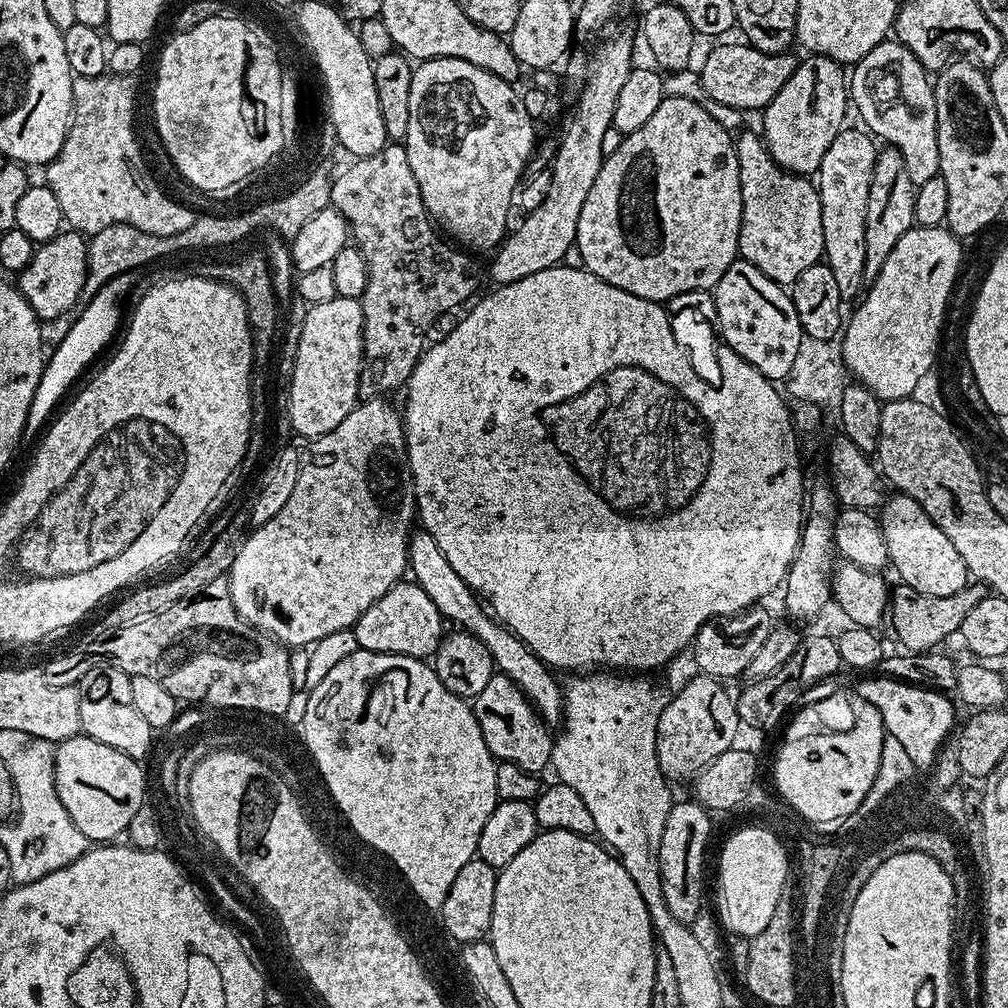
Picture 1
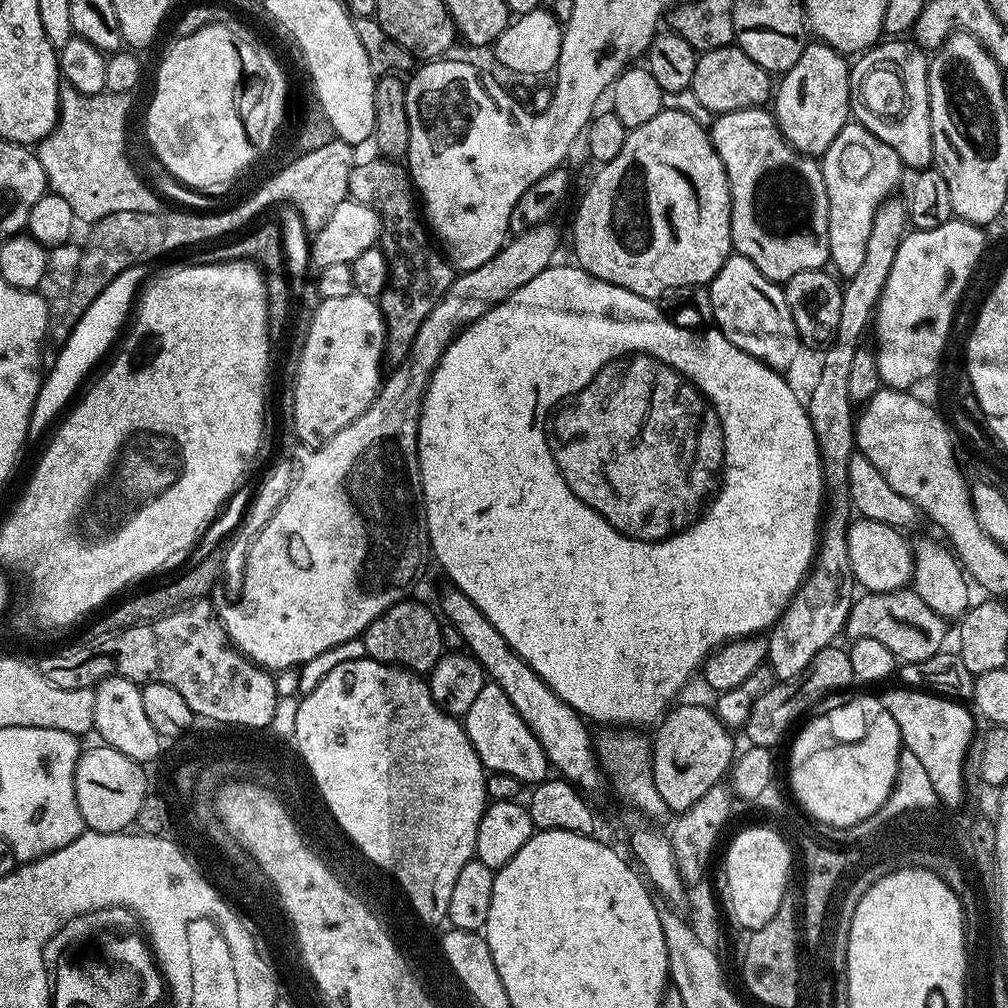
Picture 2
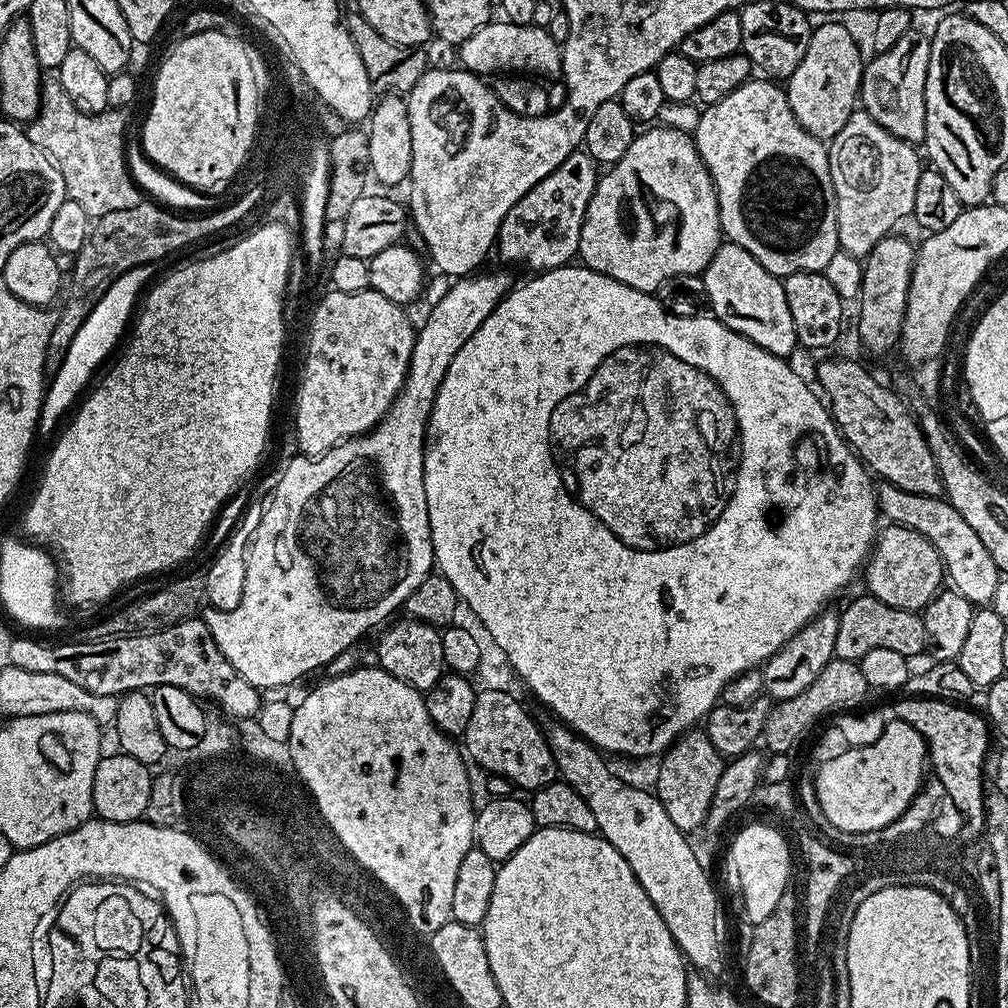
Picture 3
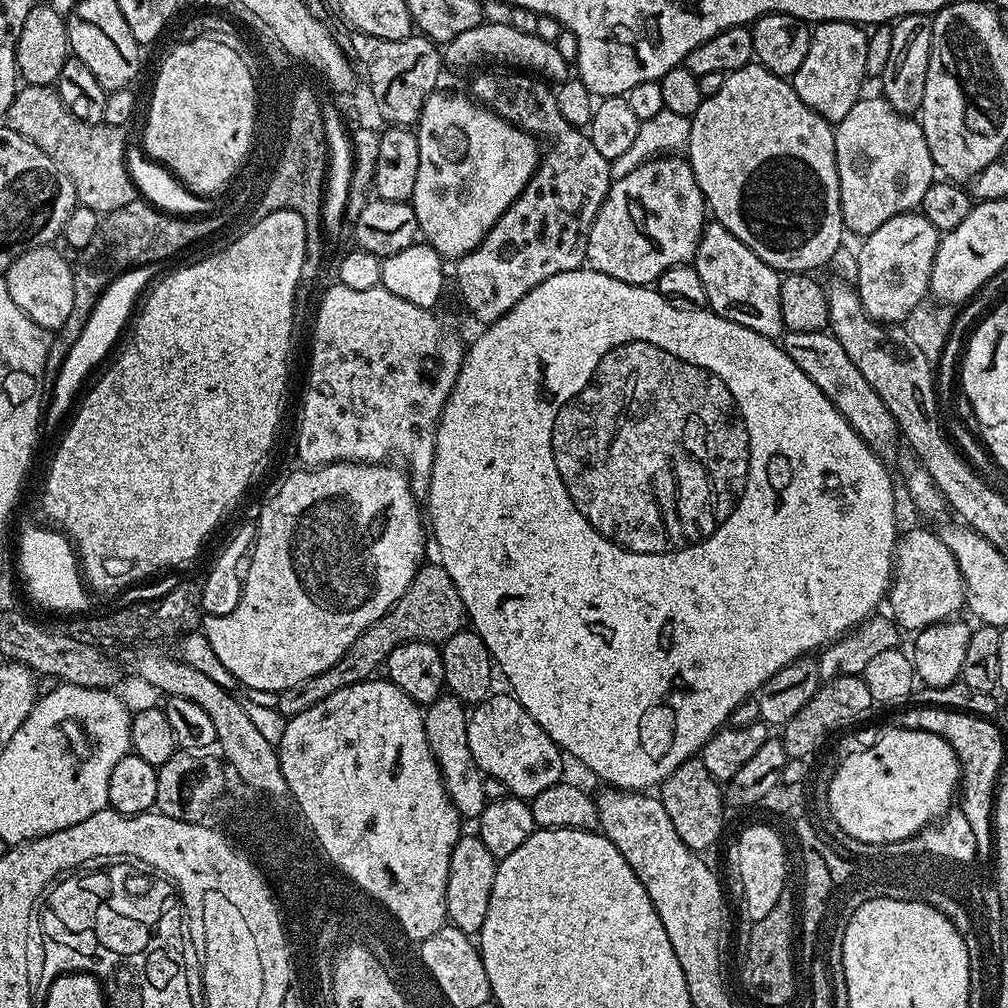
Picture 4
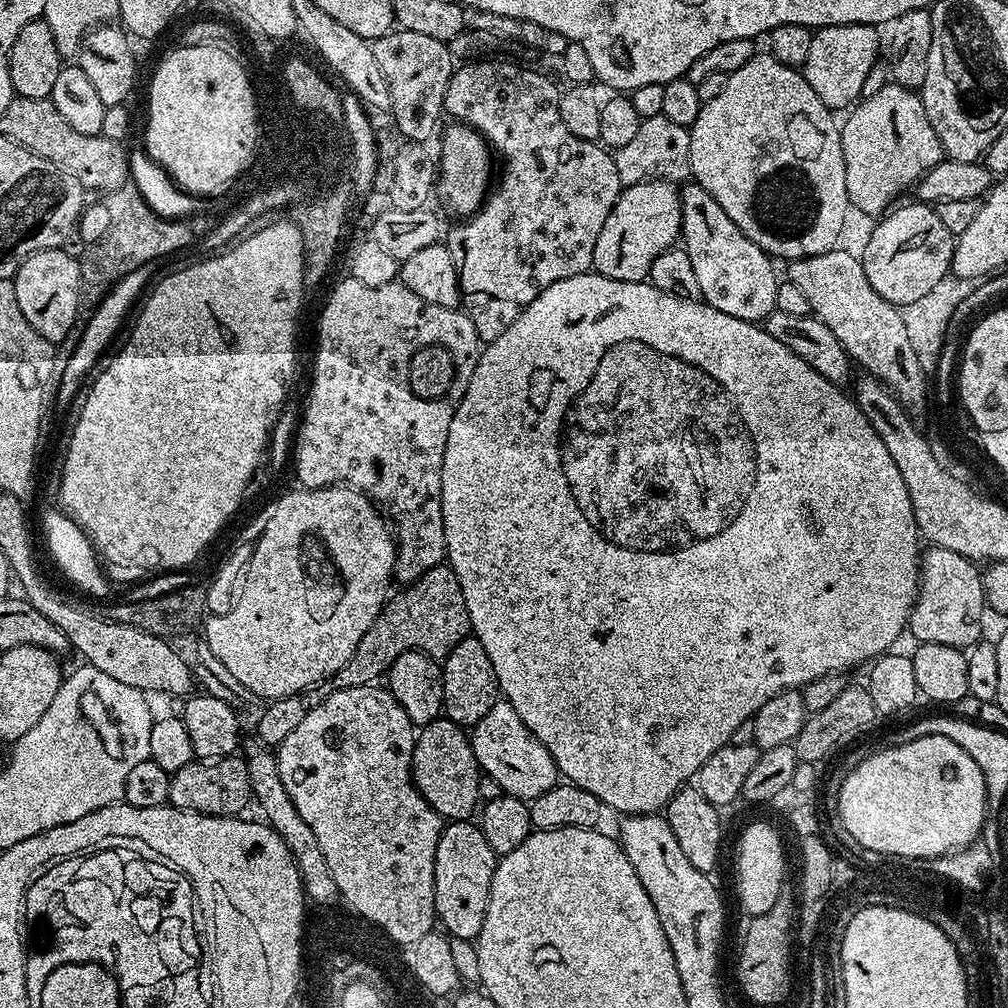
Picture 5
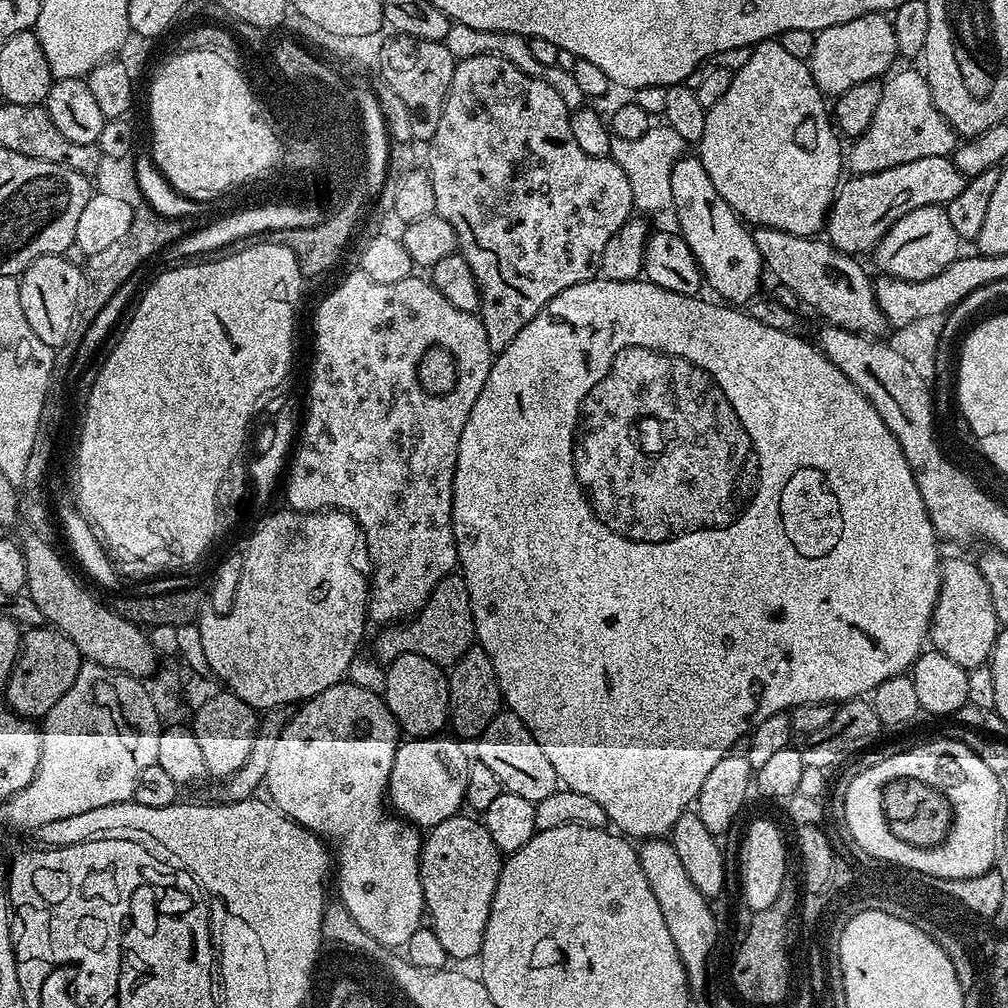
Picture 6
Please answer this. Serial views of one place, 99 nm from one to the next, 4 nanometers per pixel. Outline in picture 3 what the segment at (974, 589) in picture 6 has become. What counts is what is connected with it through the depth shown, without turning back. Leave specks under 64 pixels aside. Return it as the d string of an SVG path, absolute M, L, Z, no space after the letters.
M889 523L884 527L879 529L878 535L872 545L872 551L862 572L862 580L864 576L865 582L868 583L867 591L874 598L880 599L886 606L919 613L934 599L937 592L941 591L942 585L945 583L944 560L938 554L938 550L934 550L932 543L926 538L922 538L922 534L893 523Z

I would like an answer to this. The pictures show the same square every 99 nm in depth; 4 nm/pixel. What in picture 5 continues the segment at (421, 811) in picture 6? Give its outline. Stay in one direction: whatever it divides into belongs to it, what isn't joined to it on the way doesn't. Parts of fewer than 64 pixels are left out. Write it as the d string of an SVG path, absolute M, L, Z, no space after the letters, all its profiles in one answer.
M431 720L419 729L412 755L412 781L426 802L445 821L468 820L481 803L480 764L474 758L469 733L452 720Z

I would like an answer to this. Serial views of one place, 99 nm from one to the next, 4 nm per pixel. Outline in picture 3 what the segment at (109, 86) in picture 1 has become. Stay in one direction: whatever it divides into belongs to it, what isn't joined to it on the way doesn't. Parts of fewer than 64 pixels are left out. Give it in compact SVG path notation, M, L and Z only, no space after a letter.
M45 79L42 84L40 111L27 121L30 142L52 159L62 174L67 199L78 202L89 218L99 218L114 210L130 210L142 202L142 192L128 169L125 155L124 115L120 110L98 114L80 112L78 106L62 90L59 79Z

